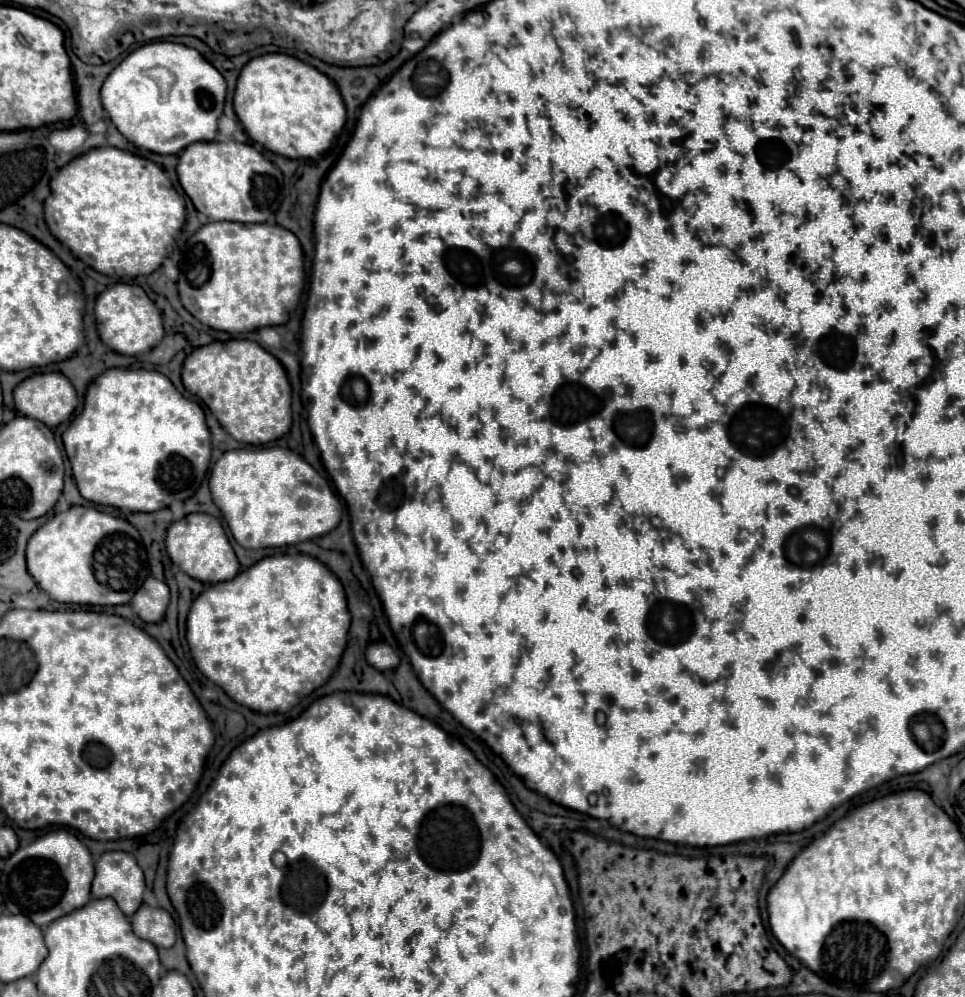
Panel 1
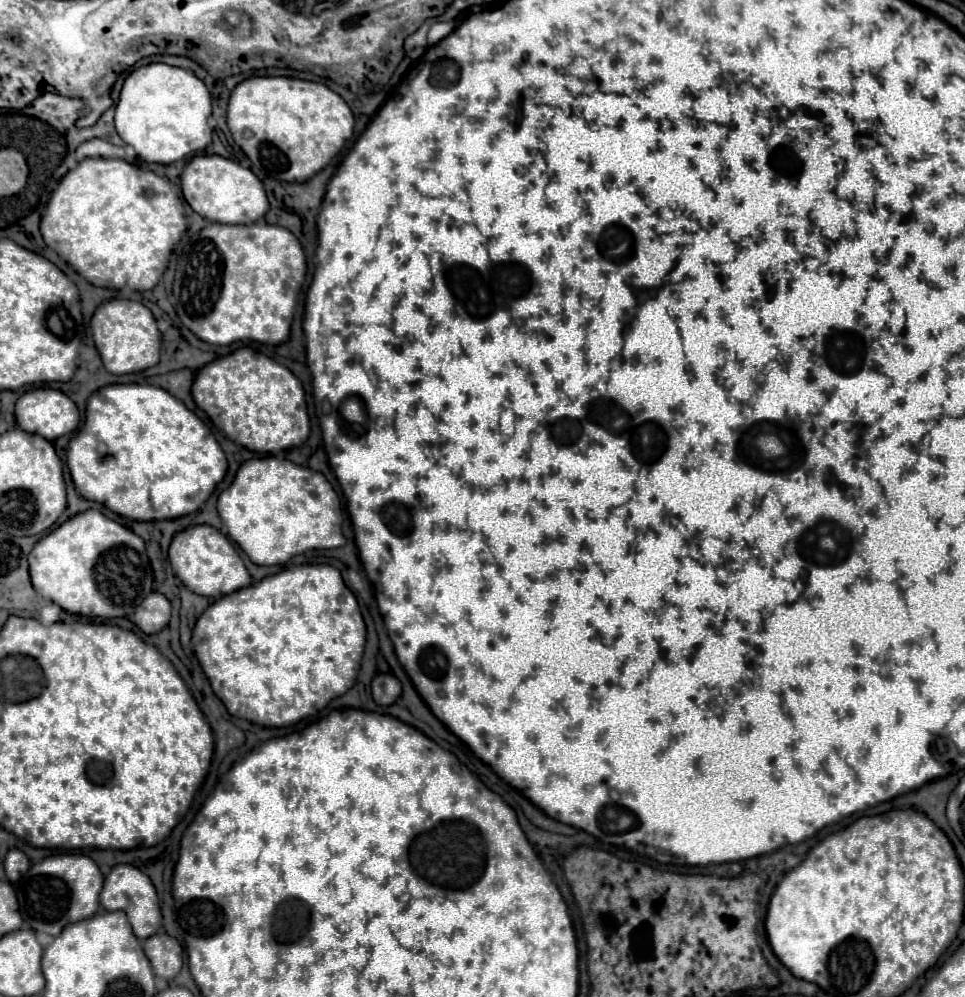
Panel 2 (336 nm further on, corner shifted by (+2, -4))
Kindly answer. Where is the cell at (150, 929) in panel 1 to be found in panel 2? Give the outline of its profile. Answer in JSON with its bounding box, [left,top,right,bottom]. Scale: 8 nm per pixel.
[143,933,183,981]

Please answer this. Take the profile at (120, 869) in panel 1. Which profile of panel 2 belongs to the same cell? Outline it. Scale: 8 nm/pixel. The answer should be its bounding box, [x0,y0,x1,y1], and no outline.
[101,865,161,939]

